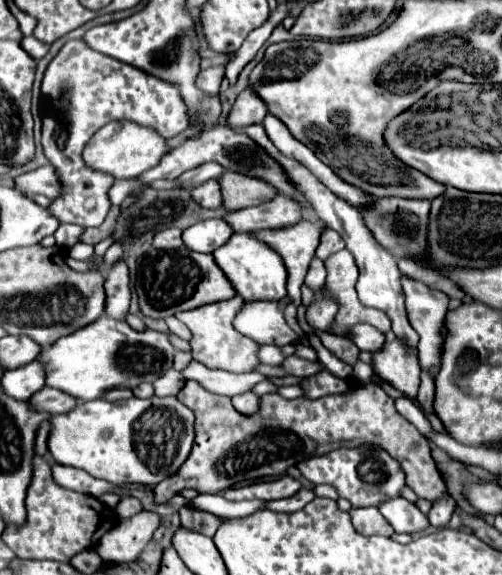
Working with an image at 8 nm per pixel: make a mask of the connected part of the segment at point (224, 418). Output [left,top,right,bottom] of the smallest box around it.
[155,381,443,503]

